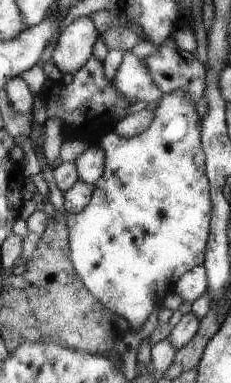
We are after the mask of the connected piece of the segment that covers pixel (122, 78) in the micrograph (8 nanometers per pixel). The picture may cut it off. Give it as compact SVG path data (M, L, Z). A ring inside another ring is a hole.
M124 51L122 63L113 80L116 91L124 96L130 104L139 100L155 102L163 98L161 89L153 82L144 59Z

